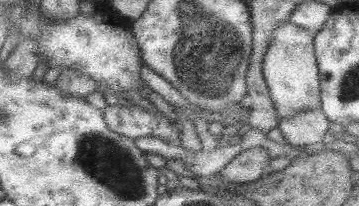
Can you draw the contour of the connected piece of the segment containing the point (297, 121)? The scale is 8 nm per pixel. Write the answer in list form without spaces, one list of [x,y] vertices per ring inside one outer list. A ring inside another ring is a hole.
[[[319,110],[294,113],[277,122],[277,129],[288,146],[308,146],[321,142],[329,120]]]

